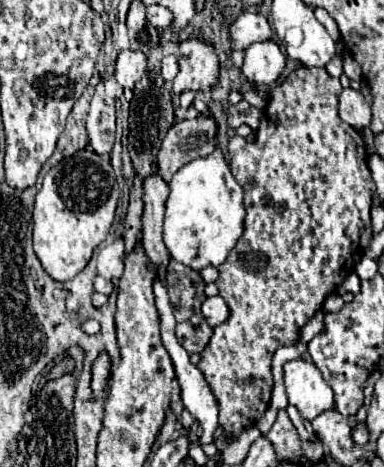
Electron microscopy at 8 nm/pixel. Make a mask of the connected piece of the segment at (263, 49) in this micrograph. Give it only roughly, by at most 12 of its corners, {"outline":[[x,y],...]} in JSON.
{"outline":[[273,40],[245,50],[249,82],[273,84],[285,56]]}

